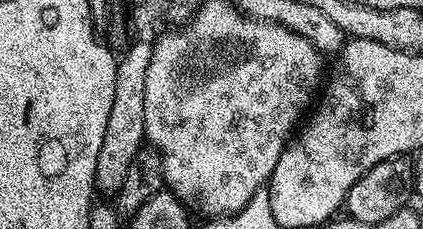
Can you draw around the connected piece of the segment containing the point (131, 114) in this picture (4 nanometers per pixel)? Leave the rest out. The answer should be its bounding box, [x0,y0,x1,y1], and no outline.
[95,41,152,196]

